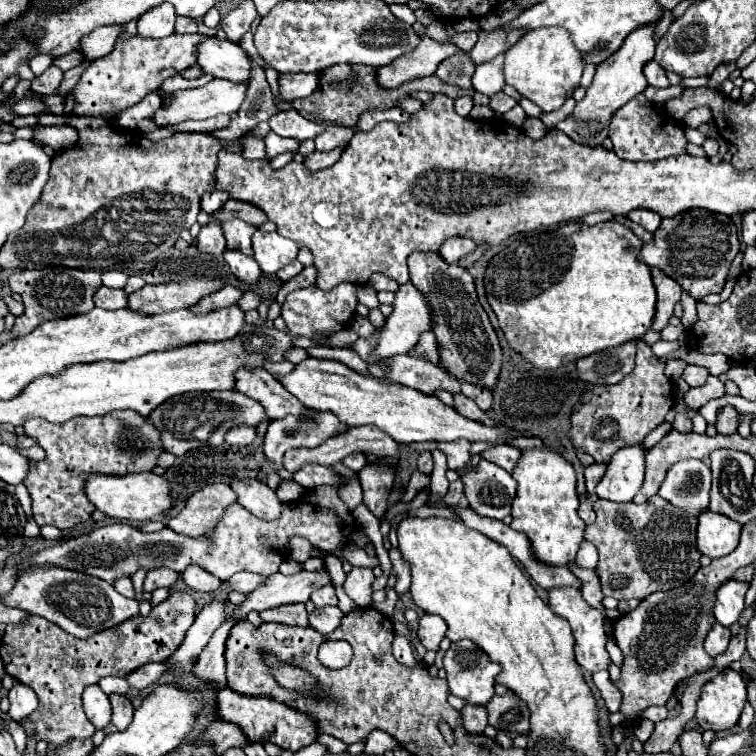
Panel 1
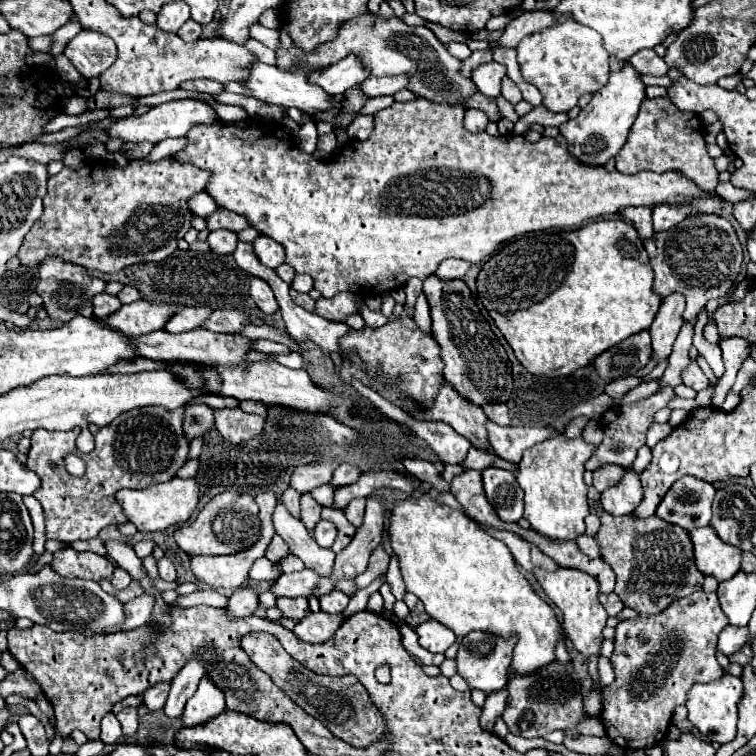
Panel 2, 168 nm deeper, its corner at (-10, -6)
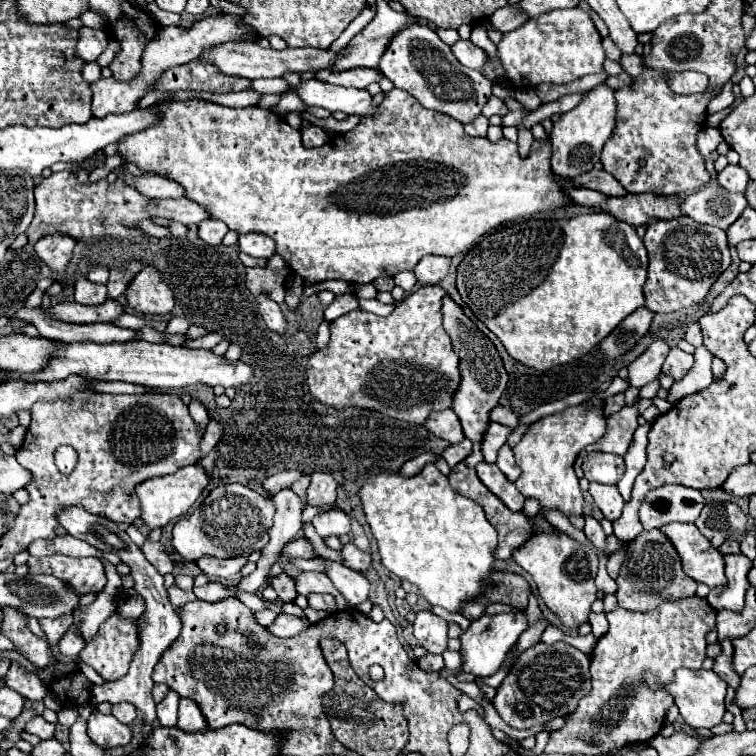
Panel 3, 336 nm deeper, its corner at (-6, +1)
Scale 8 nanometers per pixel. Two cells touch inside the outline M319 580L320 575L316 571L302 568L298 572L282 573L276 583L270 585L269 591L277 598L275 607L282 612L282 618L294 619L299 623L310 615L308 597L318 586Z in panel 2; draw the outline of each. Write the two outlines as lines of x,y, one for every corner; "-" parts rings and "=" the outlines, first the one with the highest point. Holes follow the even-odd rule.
302,568
301,571
282,573
274,585
270,585
269,591
276,598
282,597
310,597
313,589
318,586
320,575
309,568
=
301,596
277,598
275,605
282,612
282,618
294,619
296,623
299,623
304,617
310,615
311,610
308,606
308,598

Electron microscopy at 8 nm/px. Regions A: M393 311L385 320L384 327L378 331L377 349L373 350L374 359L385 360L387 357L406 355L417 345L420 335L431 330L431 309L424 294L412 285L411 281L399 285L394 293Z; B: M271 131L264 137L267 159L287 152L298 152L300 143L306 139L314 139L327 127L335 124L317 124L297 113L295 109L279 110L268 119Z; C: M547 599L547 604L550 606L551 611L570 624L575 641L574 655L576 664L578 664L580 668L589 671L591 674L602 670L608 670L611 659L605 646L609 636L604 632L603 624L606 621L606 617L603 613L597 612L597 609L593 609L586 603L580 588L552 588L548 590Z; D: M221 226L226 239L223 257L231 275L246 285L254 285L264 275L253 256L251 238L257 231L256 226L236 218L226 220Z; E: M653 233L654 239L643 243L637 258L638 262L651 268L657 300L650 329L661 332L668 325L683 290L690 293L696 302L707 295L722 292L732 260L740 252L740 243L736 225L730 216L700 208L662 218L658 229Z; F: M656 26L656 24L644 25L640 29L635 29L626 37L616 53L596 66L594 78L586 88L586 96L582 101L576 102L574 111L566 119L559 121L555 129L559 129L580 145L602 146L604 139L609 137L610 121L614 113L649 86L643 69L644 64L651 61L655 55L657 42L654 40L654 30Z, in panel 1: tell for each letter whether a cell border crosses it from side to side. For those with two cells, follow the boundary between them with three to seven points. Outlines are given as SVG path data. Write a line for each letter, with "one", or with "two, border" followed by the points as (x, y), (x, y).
A: one
B: two, border (271, 131), (273, 130), (282, 137), (295, 138), (301, 141)
C: one
D: two, border (226, 250), (234, 249), (252, 256)
E: two, border (651, 268), (659, 268), (671, 277), (682, 290)
F: one

